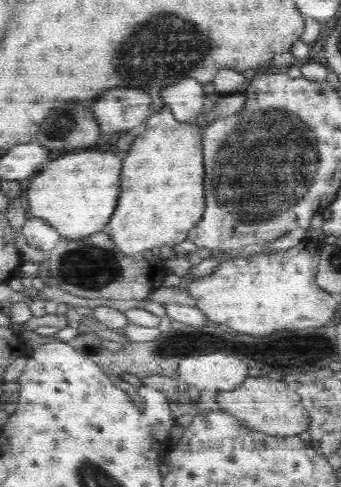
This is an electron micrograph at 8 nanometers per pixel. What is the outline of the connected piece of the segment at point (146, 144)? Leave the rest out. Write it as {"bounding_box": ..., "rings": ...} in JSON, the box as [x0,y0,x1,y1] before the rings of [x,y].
{"bounding_box":[104,106,205,255],"rings":[[[169,106],[151,113],[145,130],[134,140],[123,158],[121,191],[115,211],[104,227],[123,255],[183,244],[191,228],[199,223],[205,207],[203,189],[202,135],[194,122],[177,121]]]}

